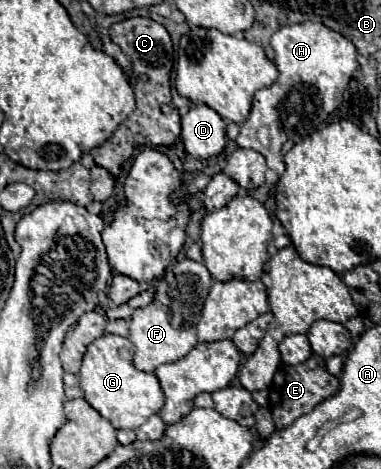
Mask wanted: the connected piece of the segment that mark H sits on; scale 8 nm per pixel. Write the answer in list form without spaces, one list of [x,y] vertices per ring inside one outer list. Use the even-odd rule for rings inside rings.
[[[317,22],[283,26],[271,36],[271,46],[275,50],[275,66],[279,70],[279,78],[273,86],[263,88],[255,94],[249,118],[241,124],[241,132],[235,142],[241,148],[253,148],[261,152],[267,166],[283,174],[283,144],[287,140],[297,142],[313,134],[341,104],[343,90],[347,88],[357,68],[357,50],[347,38]]]

